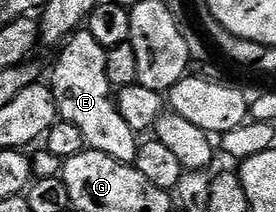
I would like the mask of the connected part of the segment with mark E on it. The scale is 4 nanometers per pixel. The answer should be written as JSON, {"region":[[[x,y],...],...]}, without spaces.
{"region":[[[86,27],[79,29],[57,50],[58,62],[48,84],[54,91],[59,118],[80,127],[89,148],[117,161],[132,163],[138,154],[140,141],[132,127],[124,123],[124,115],[118,113],[118,103],[112,96],[108,79],[106,51],[107,48],[101,46]]]}

